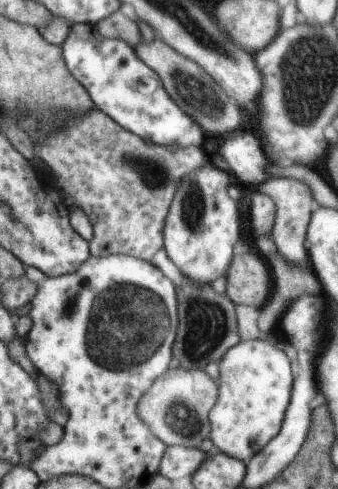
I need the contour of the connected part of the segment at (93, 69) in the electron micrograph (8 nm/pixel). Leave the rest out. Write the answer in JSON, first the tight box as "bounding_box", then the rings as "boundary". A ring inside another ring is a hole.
{"bounding_box":[62,23,204,146],"boundary":[[[76,23],[62,47],[68,68],[87,87],[95,106],[123,127],[161,145],[204,146],[203,128],[169,95],[160,75],[126,41],[106,38],[93,24]]]}

